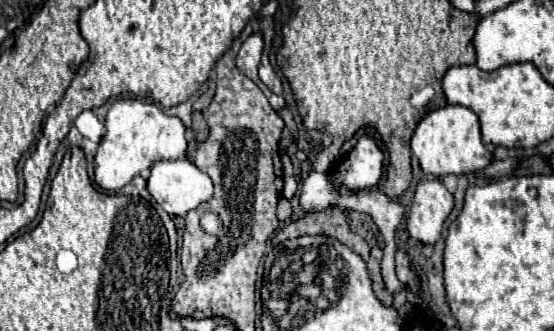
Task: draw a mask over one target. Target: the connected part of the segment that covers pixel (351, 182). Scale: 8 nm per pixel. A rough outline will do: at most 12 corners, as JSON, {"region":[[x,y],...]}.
{"region":[[359,137],[333,179],[367,189],[383,175],[383,151],[373,137]]}

